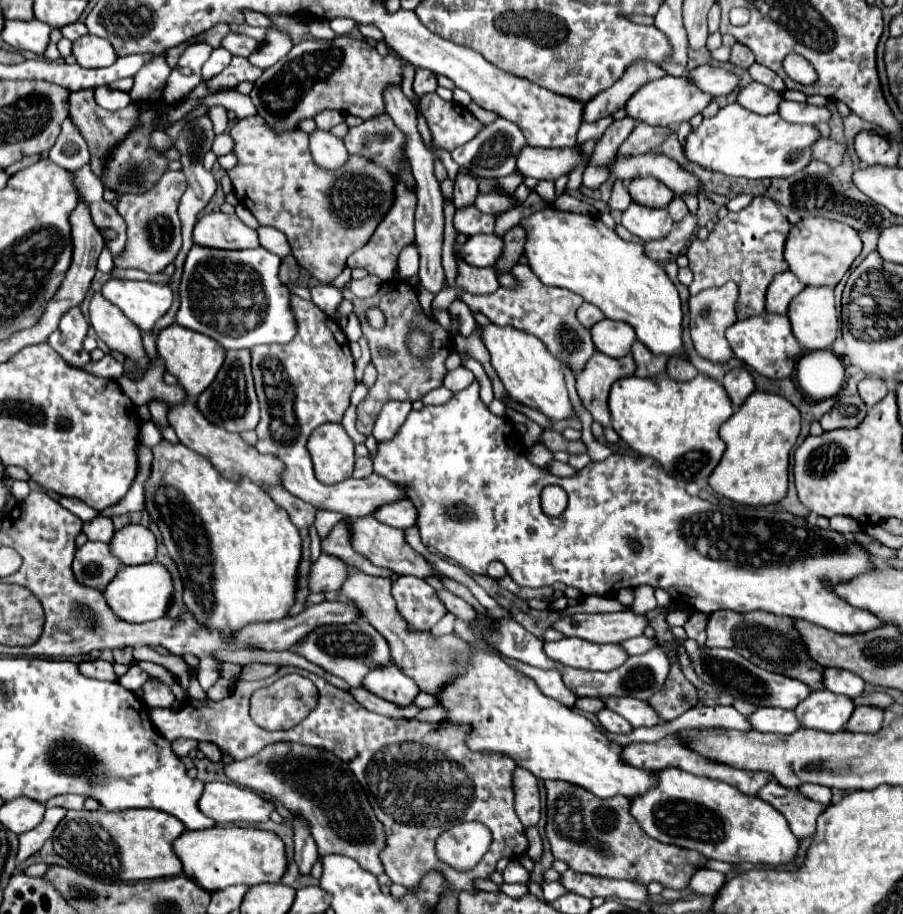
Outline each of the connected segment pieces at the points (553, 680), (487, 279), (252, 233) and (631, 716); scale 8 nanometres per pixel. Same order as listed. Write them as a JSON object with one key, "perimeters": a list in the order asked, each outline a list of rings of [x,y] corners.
{"perimeters":[[[[502,654],[501,658],[510,666],[521,670],[521,672],[525,672],[527,676],[531,676],[531,678],[537,682],[539,690],[541,690],[545,696],[555,698],[555,700],[563,702],[565,706],[569,706],[569,708],[575,704],[575,698],[577,698],[577,696],[575,696],[575,694],[571,692],[571,688],[563,682],[559,670],[541,670],[541,668],[536,668],[523,662],[507,658]]],[[[459,262],[459,274],[457,274],[457,292],[467,290],[471,294],[491,294],[491,290],[499,288],[497,276],[491,268],[475,268],[467,266],[465,262]]],[[[221,211],[201,216],[193,228],[193,244],[217,250],[257,248],[257,230],[245,225],[235,213]]],[[[603,698],[603,704],[621,714],[633,728],[639,726],[655,726],[659,724],[659,718],[655,718],[655,710],[651,710],[651,706],[647,706],[647,702],[637,700],[637,698]]]]}

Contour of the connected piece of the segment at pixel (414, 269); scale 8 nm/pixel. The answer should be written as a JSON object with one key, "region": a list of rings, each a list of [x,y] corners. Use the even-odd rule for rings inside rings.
{"region":[[[409,244],[401,250],[397,272],[399,272],[399,278],[403,278],[403,280],[417,276],[417,272],[419,272],[419,250],[415,244]]]}

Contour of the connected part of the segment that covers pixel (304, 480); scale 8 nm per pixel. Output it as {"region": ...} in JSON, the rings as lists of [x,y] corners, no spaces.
{"region":[[[291,294],[291,308],[299,322],[297,336],[289,344],[265,344],[251,348],[251,368],[255,378],[255,390],[261,404],[261,422],[257,426],[257,450],[261,454],[271,454],[279,458],[285,468],[281,474],[281,484],[293,496],[311,502],[321,510],[335,510],[343,516],[369,516],[375,508],[403,500],[403,494],[387,482],[371,474],[369,478],[325,486],[313,474],[313,464],[307,452],[307,438],[311,432],[325,422],[341,422],[345,410],[349,408],[349,396],[355,388],[355,362],[349,350],[349,340],[337,320],[319,310],[311,300],[303,300]]]}

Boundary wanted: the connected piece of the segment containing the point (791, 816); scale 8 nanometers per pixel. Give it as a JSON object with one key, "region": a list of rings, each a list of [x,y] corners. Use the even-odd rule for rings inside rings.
{"region":[[[775,780],[767,782],[757,796],[765,802],[769,802],[771,806],[775,806],[775,810],[779,810],[785,820],[789,822],[791,832],[797,838],[805,838],[805,836],[813,836],[815,834],[815,822],[817,816],[825,810],[825,806],[819,806],[817,802],[811,802],[809,798],[803,798],[799,794],[799,790],[791,790],[785,786],[779,786]]]}

